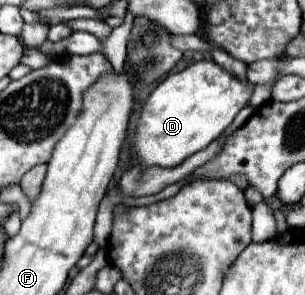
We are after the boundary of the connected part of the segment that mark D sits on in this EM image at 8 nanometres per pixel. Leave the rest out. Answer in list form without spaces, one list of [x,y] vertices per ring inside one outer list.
[[[199,60],[181,72],[169,74],[153,90],[153,94],[149,96],[149,100],[145,102],[145,106],[141,110],[139,124],[131,136],[131,154],[135,156],[137,164],[141,164],[143,168],[147,168],[147,166],[171,168],[171,166],[181,164],[185,158],[189,158],[197,150],[207,148],[215,138],[219,138],[225,132],[225,128],[233,122],[233,118],[239,114],[239,110],[249,104],[253,88],[255,86],[251,82],[239,80],[231,72],[217,66],[213,60]]]

